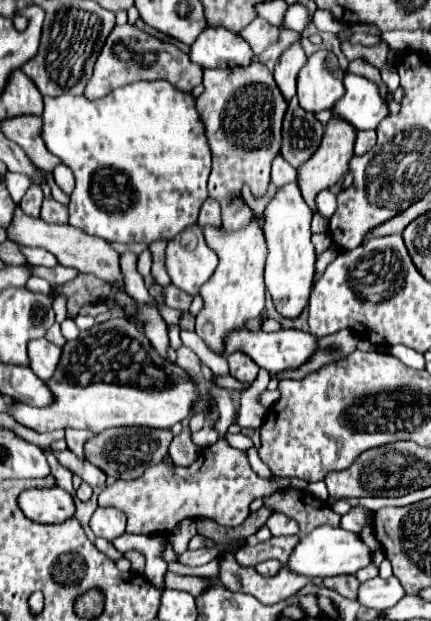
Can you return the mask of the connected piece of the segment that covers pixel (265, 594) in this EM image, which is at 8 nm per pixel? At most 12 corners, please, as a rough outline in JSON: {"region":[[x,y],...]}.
{"region":[[221,559],[221,583],[229,591],[249,593],[263,605],[295,595],[311,583],[283,567],[261,577],[255,567]]}

